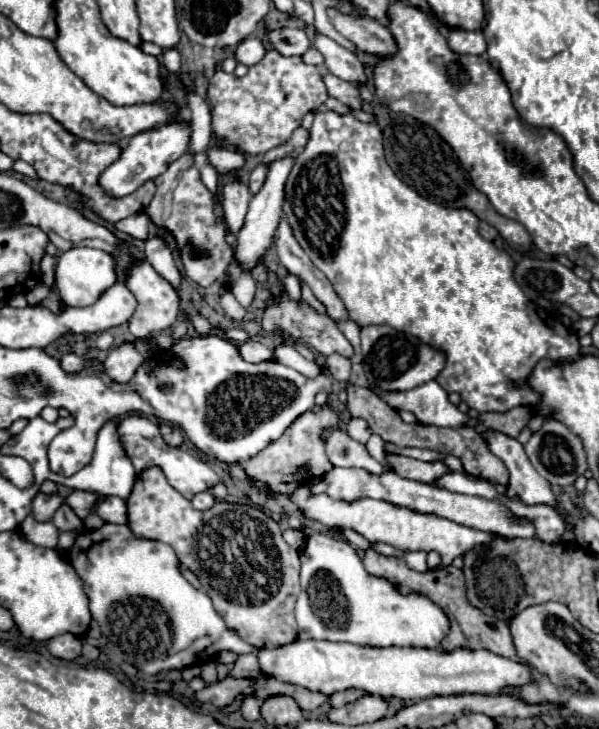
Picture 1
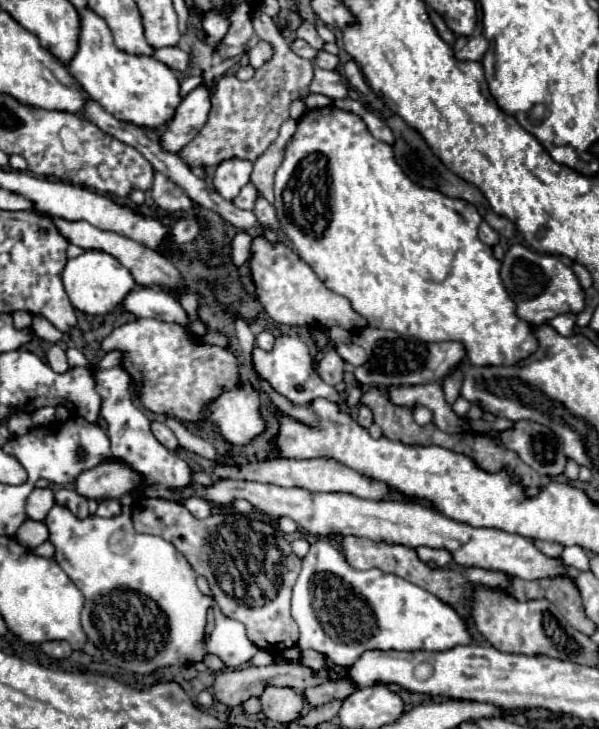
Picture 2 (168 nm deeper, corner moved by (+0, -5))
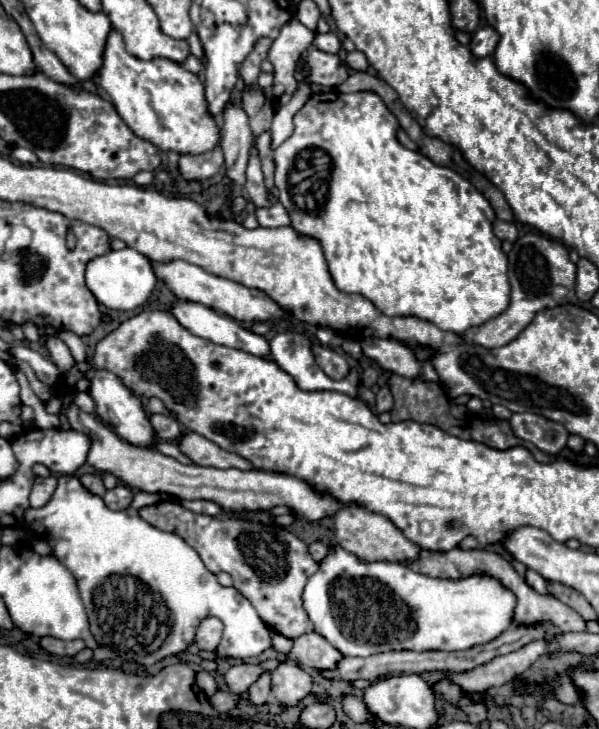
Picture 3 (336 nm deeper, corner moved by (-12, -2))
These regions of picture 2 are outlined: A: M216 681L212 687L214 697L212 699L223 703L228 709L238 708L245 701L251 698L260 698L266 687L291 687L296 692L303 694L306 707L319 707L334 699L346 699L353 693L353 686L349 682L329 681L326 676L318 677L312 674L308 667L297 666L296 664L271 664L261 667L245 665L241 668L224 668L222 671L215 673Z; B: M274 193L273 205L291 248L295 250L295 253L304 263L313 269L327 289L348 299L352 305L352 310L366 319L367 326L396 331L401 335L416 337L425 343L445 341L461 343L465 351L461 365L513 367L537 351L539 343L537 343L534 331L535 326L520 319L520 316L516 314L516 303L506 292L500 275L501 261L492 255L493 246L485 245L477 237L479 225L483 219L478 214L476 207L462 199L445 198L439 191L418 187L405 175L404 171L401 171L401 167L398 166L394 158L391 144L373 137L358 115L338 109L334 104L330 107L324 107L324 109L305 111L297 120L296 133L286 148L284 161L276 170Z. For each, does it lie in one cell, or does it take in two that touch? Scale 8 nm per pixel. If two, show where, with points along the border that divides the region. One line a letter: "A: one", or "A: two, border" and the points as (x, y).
A: two, border (328, 681), (307, 686), (301, 692)
B: one

